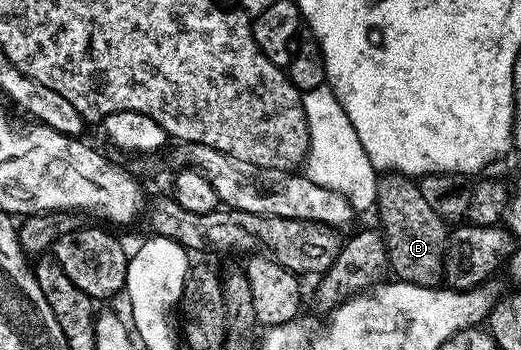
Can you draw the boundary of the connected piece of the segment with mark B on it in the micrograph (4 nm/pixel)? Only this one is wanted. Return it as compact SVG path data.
M397 171L382 173L376 184L375 214L379 216L380 231L386 248L386 261L398 281L419 284L421 287L438 287L444 279L444 256L448 242L449 226L446 219L433 210L424 199L418 183L406 174Z

